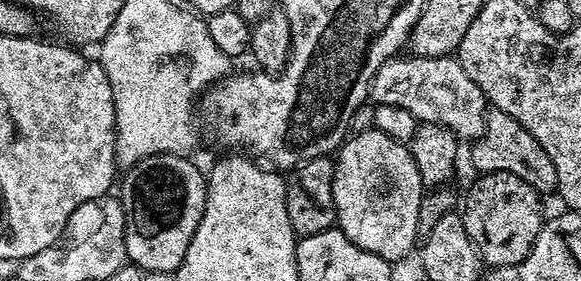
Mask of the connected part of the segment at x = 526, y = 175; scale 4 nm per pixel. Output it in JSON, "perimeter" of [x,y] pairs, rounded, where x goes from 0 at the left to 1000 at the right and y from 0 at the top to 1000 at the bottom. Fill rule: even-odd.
{"perimeter":[[[845,388],[836,409],[836,466],[811,520],[816,523],[809,534],[809,577],[823,612],[830,619],[881,612],[881,626],[895,626],[902,655],[916,655],[916,669],[933,698],[952,694],[959,680],[957,584],[950,584],[943,541],[929,527],[916,470],[902,459],[881,413]]]}

